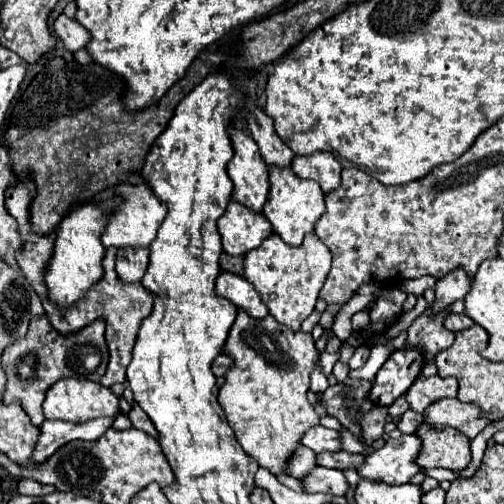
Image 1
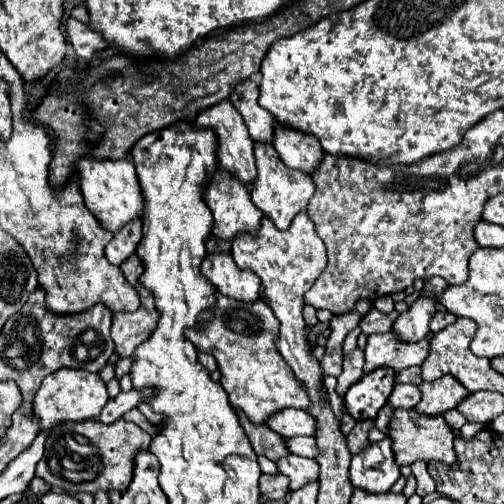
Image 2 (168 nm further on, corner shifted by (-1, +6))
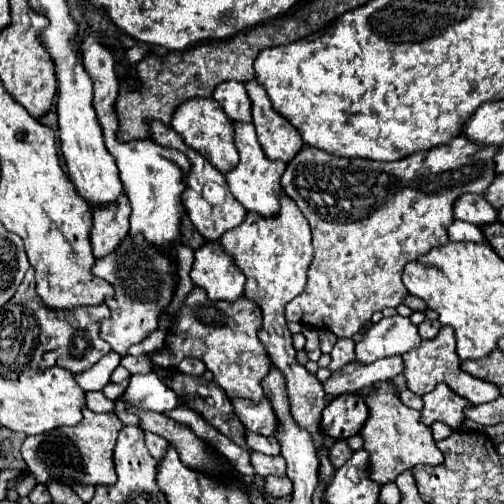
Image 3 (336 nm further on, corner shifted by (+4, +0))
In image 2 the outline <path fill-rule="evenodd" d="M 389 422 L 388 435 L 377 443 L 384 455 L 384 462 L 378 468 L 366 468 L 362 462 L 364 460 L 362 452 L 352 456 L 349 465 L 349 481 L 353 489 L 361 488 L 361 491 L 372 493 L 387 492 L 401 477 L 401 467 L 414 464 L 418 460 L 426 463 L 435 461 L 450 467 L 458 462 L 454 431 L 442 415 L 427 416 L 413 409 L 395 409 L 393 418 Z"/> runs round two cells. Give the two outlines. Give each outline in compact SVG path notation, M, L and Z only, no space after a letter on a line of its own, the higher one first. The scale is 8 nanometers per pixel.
M395 409L389 422L387 436L392 439L392 450L400 467L414 464L418 460L426 463L435 461L450 467L458 462L454 431L442 415L427 416L413 409Z
M386 437L377 443L384 455L384 462L378 468L366 468L364 466L364 454L354 454L349 465L349 481L353 489L361 488L361 491L381 493L390 490L398 478L401 477L401 467L396 462L392 450L392 439Z

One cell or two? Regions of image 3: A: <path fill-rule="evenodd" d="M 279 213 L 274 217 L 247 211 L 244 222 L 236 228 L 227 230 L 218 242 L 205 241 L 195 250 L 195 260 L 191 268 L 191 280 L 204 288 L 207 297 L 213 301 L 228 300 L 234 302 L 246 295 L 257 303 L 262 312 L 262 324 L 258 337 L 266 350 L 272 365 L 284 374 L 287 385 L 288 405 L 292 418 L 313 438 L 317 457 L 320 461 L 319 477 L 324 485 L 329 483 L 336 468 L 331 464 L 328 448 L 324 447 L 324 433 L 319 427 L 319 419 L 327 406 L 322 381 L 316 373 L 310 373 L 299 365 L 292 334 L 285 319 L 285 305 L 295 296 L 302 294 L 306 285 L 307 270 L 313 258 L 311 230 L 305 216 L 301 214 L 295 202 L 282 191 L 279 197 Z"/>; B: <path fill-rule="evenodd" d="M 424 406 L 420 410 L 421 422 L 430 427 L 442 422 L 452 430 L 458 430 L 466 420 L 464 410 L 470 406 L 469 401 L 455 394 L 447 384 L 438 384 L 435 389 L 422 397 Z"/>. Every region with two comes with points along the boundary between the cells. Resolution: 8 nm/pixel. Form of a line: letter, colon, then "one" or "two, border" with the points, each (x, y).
A: two, border (220, 241), (222, 248), (234, 260), (235, 265), (245, 277), (244, 294)
B: one

